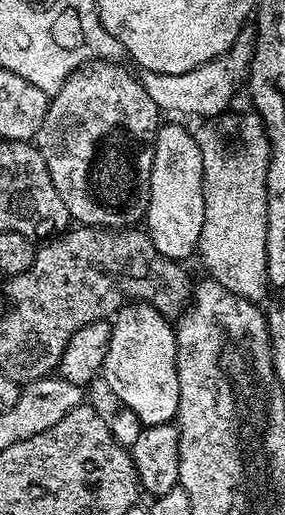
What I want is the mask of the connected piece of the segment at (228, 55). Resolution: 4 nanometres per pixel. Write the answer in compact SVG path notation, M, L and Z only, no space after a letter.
M247 23L236 36L235 43L215 60L209 60L191 71L179 73L151 72L144 70L142 80L147 82L148 95L158 109L167 112L185 113L199 117L215 117L221 114L231 103L233 93L239 84L248 80L250 63L254 59L254 47L257 46L257 29Z

